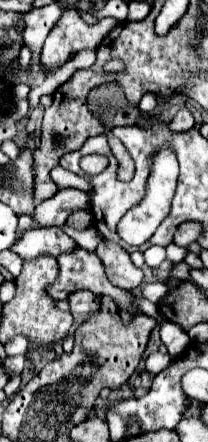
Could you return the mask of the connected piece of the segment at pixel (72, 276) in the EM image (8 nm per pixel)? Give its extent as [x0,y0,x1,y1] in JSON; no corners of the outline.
[47,248,137,320]

